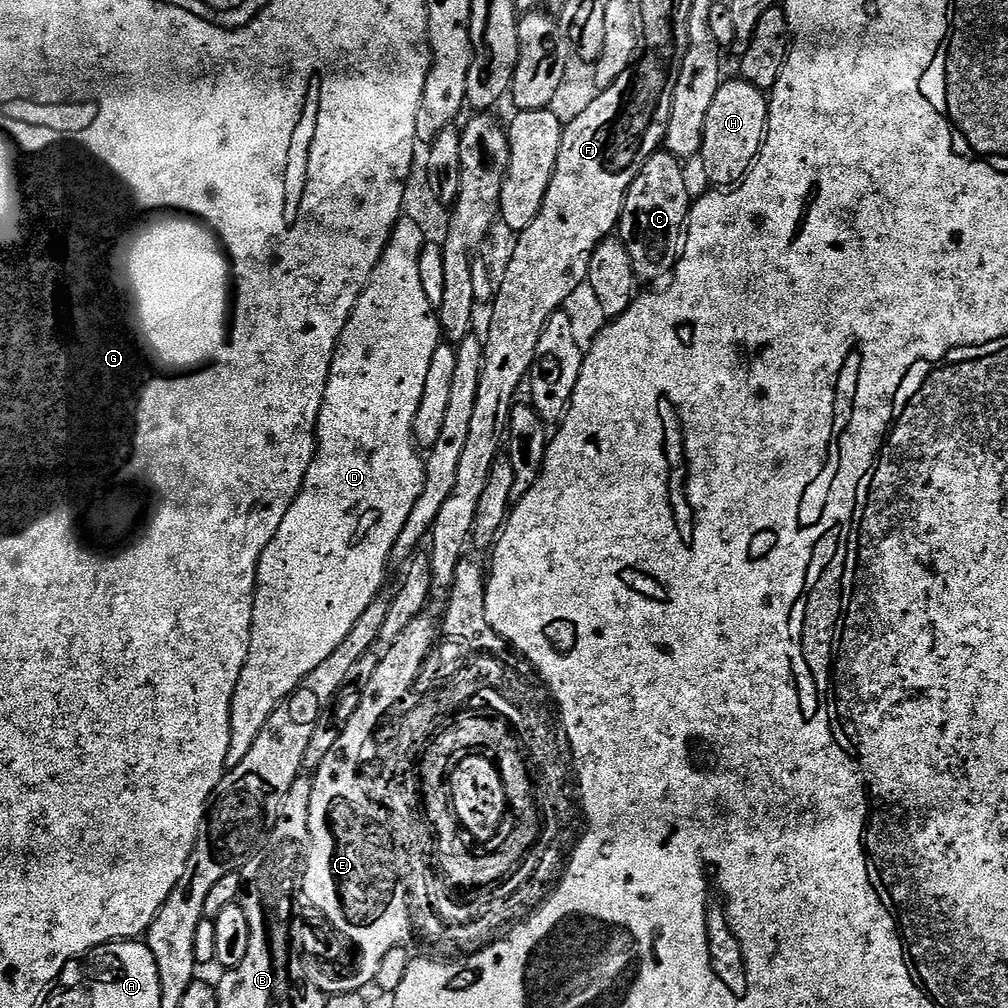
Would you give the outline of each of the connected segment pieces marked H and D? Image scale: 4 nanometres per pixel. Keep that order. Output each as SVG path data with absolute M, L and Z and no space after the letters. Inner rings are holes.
M743 78L725 79L720 85L718 94L714 94L714 102L710 106L710 114L706 114L706 130L700 147L700 158L706 164L709 182L712 186L735 186L748 175L756 155L764 144L764 134L768 130L769 97L765 89L756 88L750 81Z
M401 215L400 221L394 226L392 236L388 240L386 250L370 278L370 282L362 290L350 318L340 335L340 341L336 347L336 357L332 360L332 373L326 382L326 394L322 398L322 410L318 414L316 423L316 457L310 462L310 470L306 470L306 478L302 490L296 501L286 510L286 518L282 518L282 526L278 526L278 534L262 550L262 558L258 562L258 574L256 575L256 597L254 598L254 618L252 619L252 633L250 634L250 654L246 658L246 666L242 666L242 678L238 678L238 686L234 690L234 702L230 710L230 750L226 750L226 769L238 766L246 754L250 754L250 746L254 746L254 738L266 726L270 714L287 696L296 691L300 684L315 670L334 650L346 634L350 634L354 622L358 622L359 616L366 611L366 606L374 602L381 595L384 579L388 576L394 542L398 542L398 534L402 534L402 526L406 526L406 520L410 518L410 512L414 510L414 504L424 489L424 462L425 457L415 440L412 439L414 430L414 414L418 414L418 402L422 402L422 389L426 387L426 374L430 371L430 358L434 358L434 350L442 342L440 331L440 318L437 309L426 298L426 290L422 290L422 278L418 275L418 262L424 249L426 237L418 223L412 221L408 216Z

